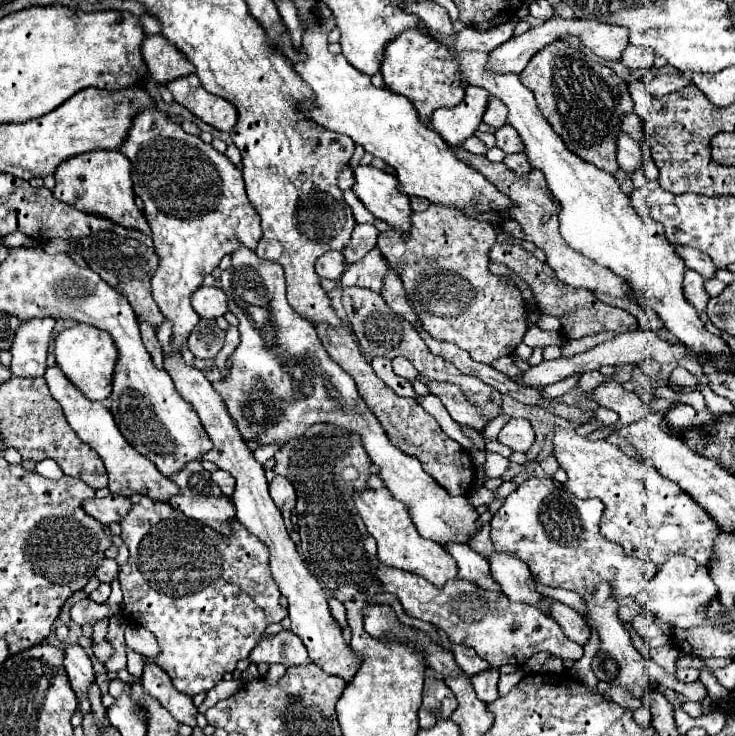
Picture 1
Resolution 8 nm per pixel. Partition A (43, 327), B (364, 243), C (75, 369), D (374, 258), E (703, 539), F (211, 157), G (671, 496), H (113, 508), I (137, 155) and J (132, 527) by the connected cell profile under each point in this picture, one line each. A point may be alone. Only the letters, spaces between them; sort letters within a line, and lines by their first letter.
A
B
C
D
E G
F I
H
J

